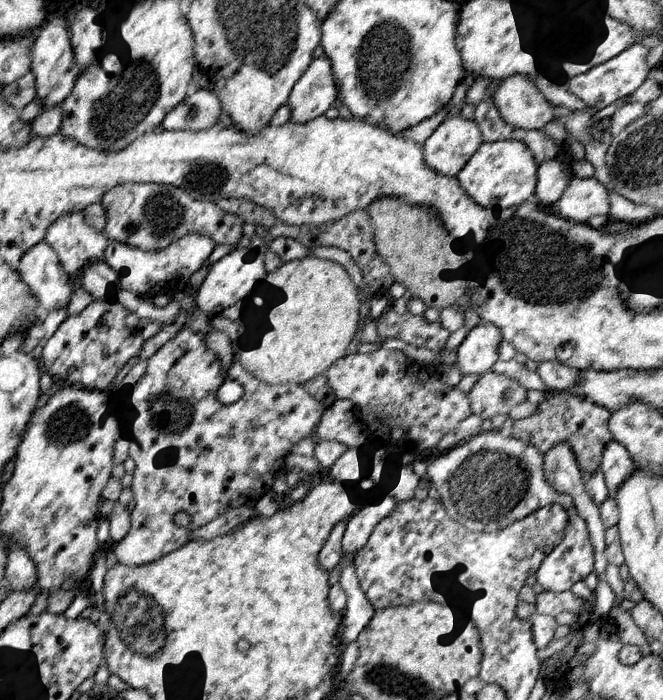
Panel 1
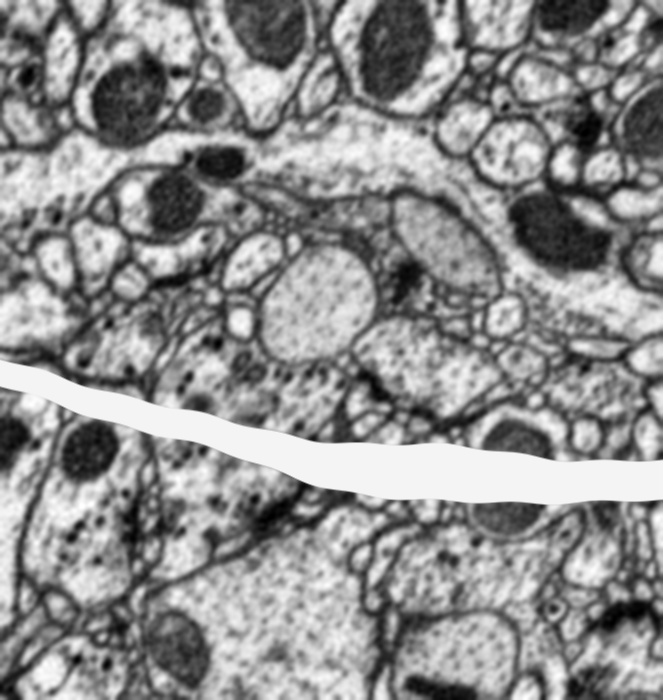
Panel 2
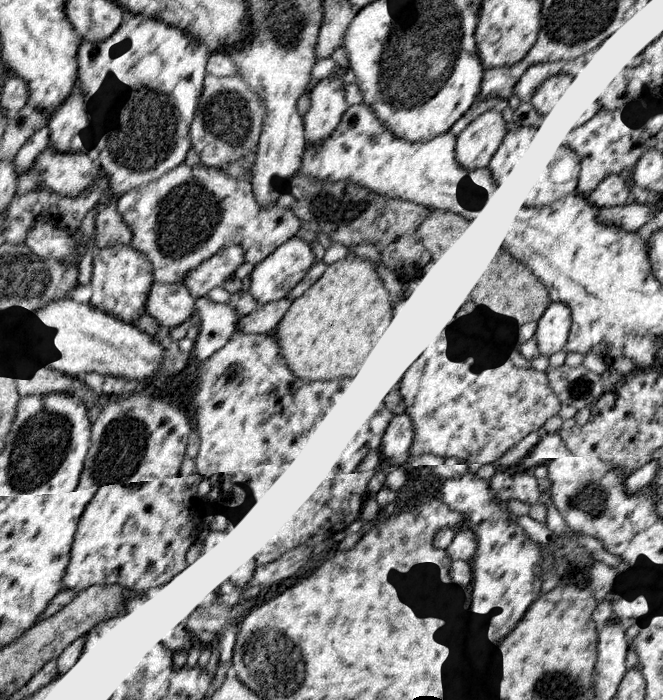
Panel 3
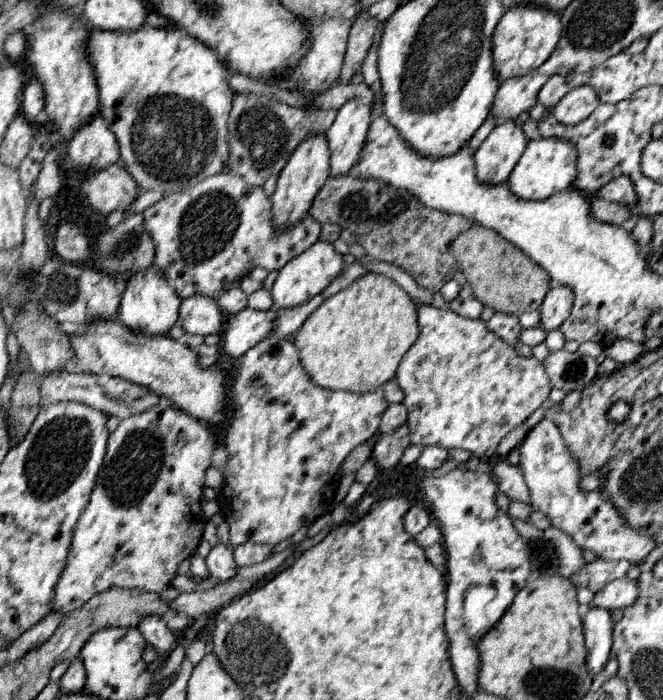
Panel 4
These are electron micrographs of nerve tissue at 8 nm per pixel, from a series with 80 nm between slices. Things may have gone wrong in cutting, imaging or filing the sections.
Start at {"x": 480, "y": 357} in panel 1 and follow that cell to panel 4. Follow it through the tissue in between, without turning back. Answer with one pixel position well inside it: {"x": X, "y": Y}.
{"x": 557, "y": 308}

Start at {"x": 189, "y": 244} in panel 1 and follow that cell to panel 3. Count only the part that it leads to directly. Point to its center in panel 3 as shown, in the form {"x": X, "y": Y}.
{"x": 214, "y": 272}

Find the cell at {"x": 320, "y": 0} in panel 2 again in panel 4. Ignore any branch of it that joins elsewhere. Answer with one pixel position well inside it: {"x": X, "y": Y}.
{"x": 362, "y": 33}

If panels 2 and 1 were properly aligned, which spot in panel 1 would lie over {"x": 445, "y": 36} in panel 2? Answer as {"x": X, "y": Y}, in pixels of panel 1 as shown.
{"x": 437, "y": 60}

